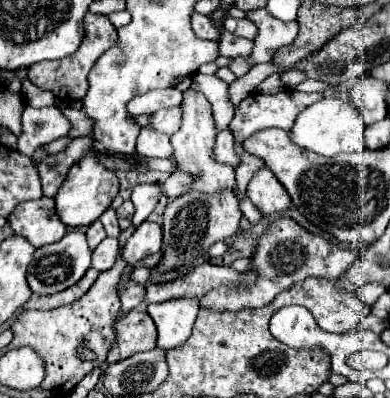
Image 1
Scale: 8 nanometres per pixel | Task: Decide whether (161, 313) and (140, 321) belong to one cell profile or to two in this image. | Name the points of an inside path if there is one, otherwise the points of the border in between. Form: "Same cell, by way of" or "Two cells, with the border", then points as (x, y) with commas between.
Two cells, with the border (147, 305), (148, 314), (156, 323), (156, 328), (158, 329), (158, 339), (156, 347)

